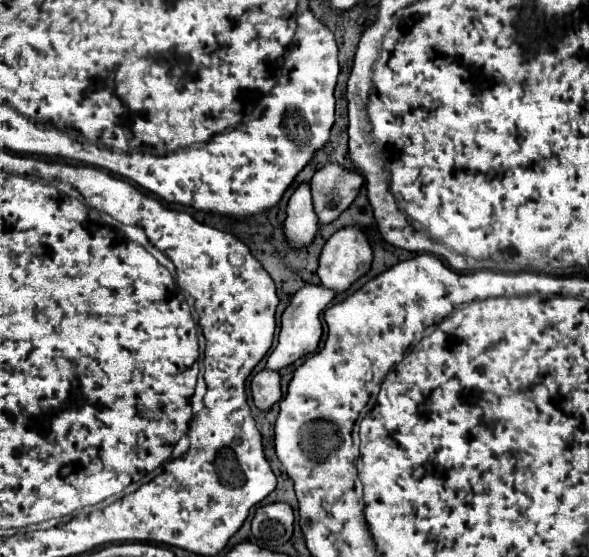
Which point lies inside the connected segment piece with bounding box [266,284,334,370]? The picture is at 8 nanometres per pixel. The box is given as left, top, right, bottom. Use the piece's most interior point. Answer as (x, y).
(301, 329)

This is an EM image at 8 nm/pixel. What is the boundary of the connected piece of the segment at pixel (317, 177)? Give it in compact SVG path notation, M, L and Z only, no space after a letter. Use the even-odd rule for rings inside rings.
M328 164L318 170L310 180L318 224L324 226L334 222L352 204L362 182L360 174L342 170L336 164Z

